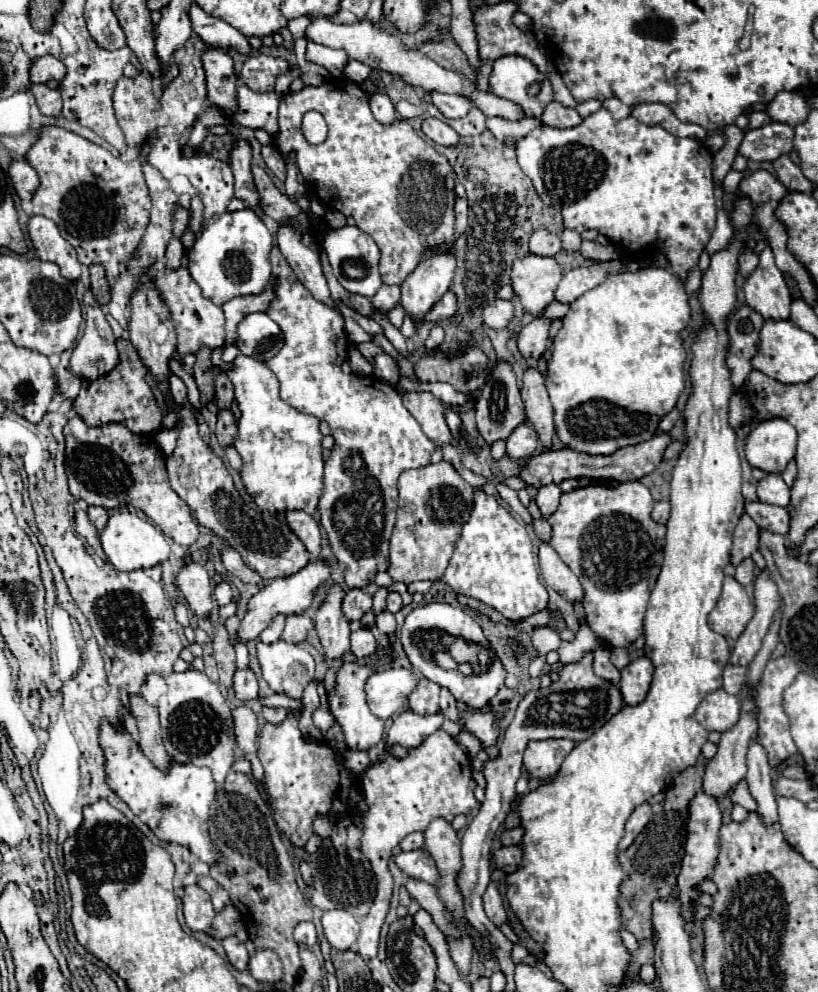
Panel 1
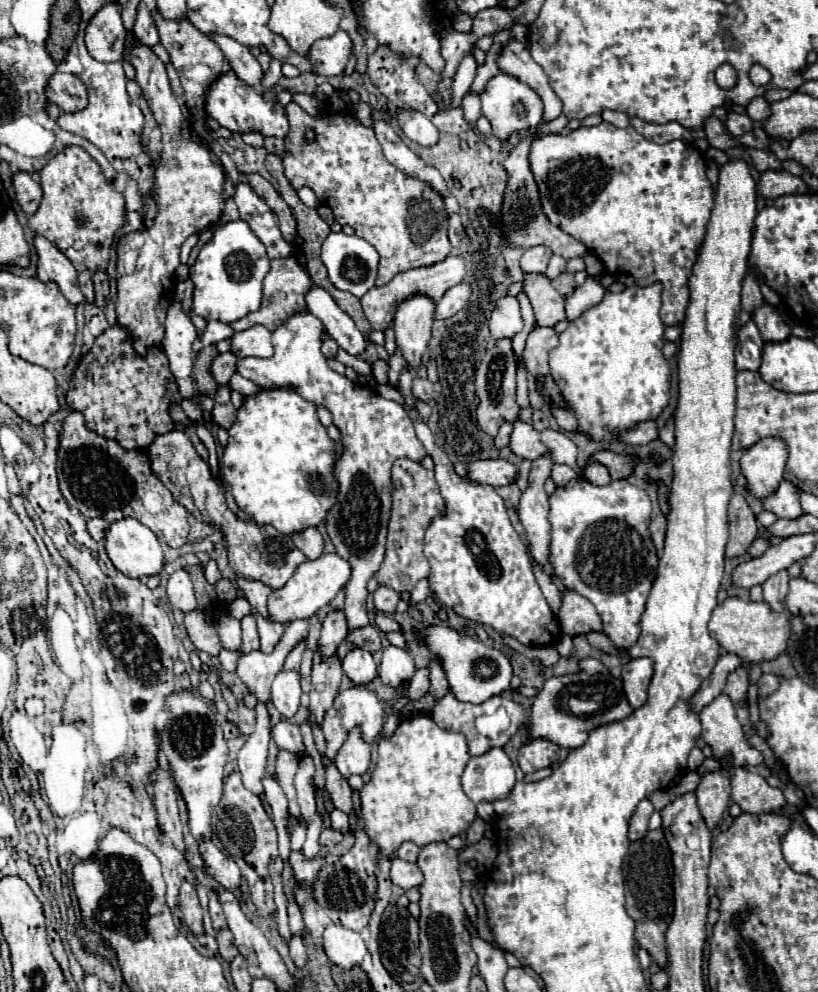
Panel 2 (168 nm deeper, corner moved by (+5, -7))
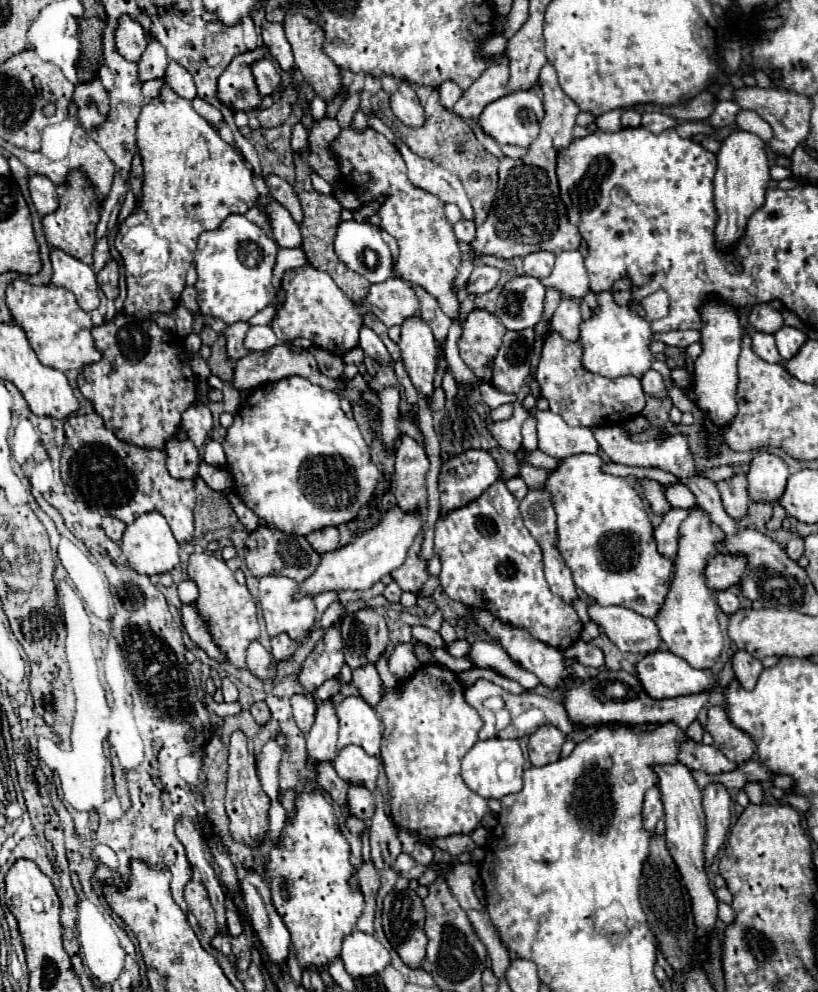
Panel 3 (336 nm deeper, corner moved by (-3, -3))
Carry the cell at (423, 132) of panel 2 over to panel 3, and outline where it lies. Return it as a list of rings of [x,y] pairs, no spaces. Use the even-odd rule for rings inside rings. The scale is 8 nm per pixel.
[[[400,82],[398,90],[390,94],[390,108],[394,116],[402,120],[406,126],[420,126],[424,122],[424,108],[418,102],[410,84],[406,82]]]

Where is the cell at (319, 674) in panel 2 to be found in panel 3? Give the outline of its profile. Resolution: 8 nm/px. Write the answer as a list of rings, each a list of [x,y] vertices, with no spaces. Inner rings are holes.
[[[330,700],[322,702],[316,712],[316,722],[306,736],[306,784],[300,794],[296,794],[294,800],[294,814],[286,818],[284,830],[278,838],[278,844],[270,848],[268,864],[264,870],[264,880],[272,894],[272,904],[280,918],[284,920],[286,928],[292,934],[292,946],[296,960],[302,968],[314,968],[314,972],[326,970],[338,956],[342,948],[342,940],[356,928],[358,916],[364,910],[364,896],[362,892],[352,884],[354,868],[350,864],[350,844],[344,836],[344,832],[338,826],[338,818],[334,814],[332,804],[326,800],[326,796],[318,790],[316,782],[316,766],[322,762],[334,762],[338,756],[336,750],[336,738],[338,738],[338,718],[336,718],[336,704]]]

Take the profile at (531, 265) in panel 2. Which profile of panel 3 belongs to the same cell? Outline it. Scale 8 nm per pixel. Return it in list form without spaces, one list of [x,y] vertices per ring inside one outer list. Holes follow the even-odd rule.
[[[532,252],[524,256],[524,272],[528,276],[546,278],[552,272],[554,266],[554,254],[552,252]]]

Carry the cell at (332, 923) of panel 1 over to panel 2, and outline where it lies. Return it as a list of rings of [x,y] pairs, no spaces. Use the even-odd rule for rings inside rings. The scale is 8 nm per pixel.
[[[340,924],[326,926],[322,944],[328,960],[340,968],[352,968],[360,964],[368,952],[362,936],[350,928],[342,928]]]

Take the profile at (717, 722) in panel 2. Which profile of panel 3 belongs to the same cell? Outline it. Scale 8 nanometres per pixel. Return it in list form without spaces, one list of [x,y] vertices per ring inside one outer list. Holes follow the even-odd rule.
[[[714,706],[708,710],[706,730],[712,734],[714,746],[734,764],[744,764],[752,758],[756,748],[754,740],[746,732],[730,724],[722,706]]]

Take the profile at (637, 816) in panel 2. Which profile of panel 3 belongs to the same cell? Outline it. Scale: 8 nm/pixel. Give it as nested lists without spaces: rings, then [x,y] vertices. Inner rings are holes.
[[[654,786],[646,792],[646,798],[644,798],[644,828],[654,832],[654,826],[662,816],[664,816],[664,808],[660,800],[660,790]]]

